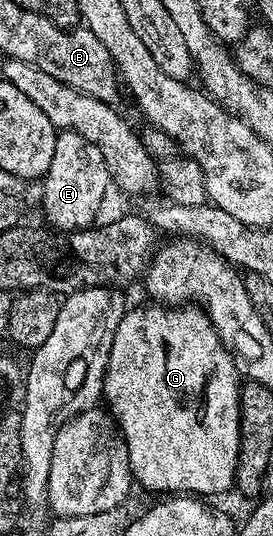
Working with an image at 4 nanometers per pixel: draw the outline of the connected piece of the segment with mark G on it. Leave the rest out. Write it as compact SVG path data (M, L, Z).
M152 305L156 307L136 307L125 310L122 321L114 333L114 341L108 354L108 368L104 374L103 402L117 427L128 450L128 460L132 478L148 491L166 491L162 493L191 493L196 497L220 495L223 491L232 491L236 481L236 466L240 460L240 388L242 375L237 360L218 337L216 327L208 312L199 305Z

